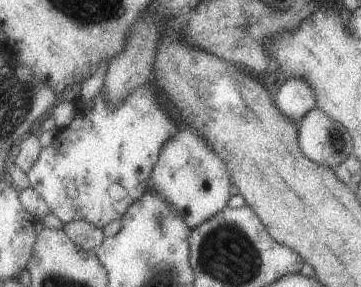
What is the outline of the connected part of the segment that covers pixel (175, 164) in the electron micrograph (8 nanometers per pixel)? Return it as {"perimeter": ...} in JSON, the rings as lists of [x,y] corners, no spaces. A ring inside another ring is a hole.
{"perimeter":[[[192,129],[177,131],[163,145],[164,147],[160,149],[161,160],[152,168],[148,188],[154,189],[160,197],[164,197],[170,203],[170,207],[178,211],[191,230],[226,206],[226,201],[230,198],[231,179],[228,171],[224,169],[224,161],[220,161],[220,157],[208,149],[205,143],[196,143],[196,131]]]}

